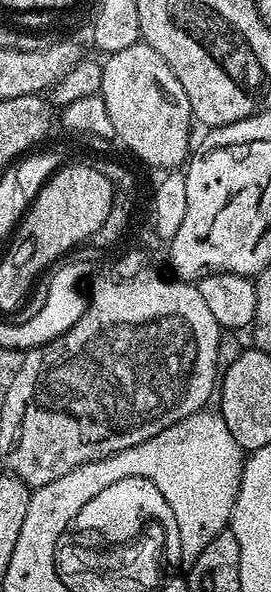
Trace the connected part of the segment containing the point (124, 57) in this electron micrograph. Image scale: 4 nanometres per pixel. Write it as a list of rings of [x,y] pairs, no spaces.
[[[140,41],[121,52],[108,54],[101,64],[103,72],[98,94],[103,96],[105,109],[109,109],[115,139],[151,167],[182,168],[193,147],[193,116],[189,97],[185,97],[185,89],[181,89],[181,81],[177,81],[165,57],[148,43]]]

